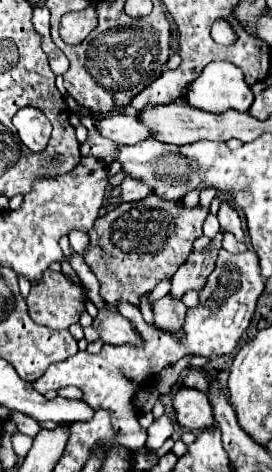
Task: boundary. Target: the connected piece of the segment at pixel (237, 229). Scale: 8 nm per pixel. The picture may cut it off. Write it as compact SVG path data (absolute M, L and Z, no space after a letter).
M223 202L221 208L219 208L217 218L219 218L219 224L221 224L223 230L231 232L241 242L245 240L245 232L243 232L243 226L241 226L241 218L239 218L239 214L237 214L237 210L233 206L229 206L227 202Z

